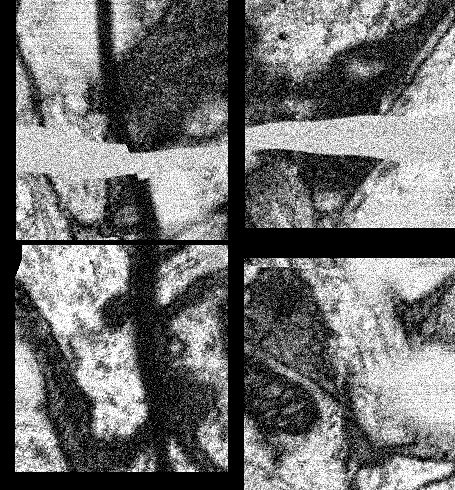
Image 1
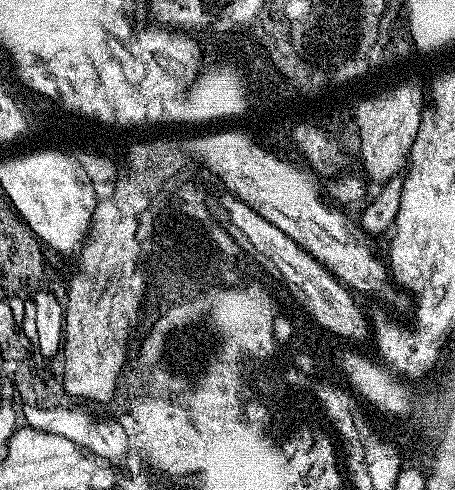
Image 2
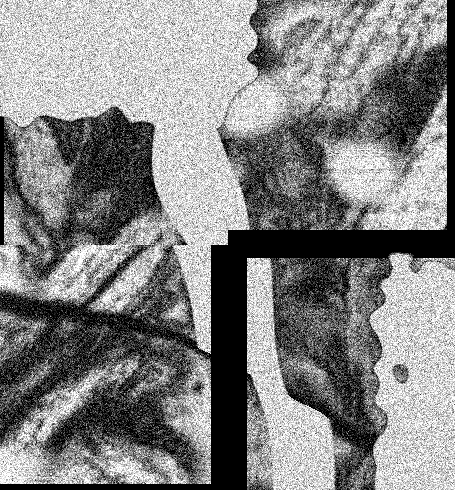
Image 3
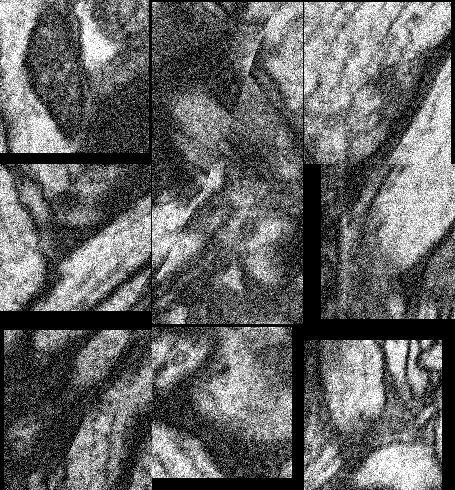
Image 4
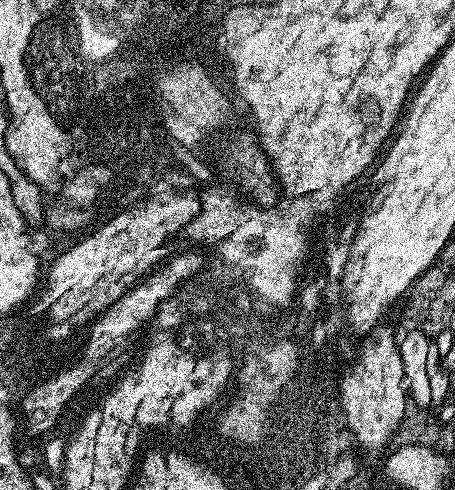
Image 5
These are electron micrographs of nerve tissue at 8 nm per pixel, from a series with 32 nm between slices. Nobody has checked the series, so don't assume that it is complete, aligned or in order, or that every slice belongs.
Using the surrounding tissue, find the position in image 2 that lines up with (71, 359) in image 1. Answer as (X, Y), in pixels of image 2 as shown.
(441, 346)

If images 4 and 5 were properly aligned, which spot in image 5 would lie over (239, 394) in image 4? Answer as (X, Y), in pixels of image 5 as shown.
(256, 421)

